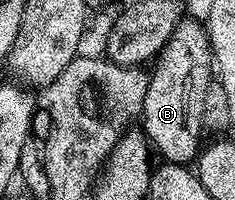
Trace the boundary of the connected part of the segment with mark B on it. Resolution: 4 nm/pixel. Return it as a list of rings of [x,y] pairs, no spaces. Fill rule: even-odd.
[[[183,18],[158,53],[153,68],[149,73],[148,94],[144,96],[141,131],[149,140],[151,149],[162,155],[163,161],[189,165],[203,143],[202,115],[210,96],[210,75],[213,77],[216,72],[205,23],[201,19]]]

